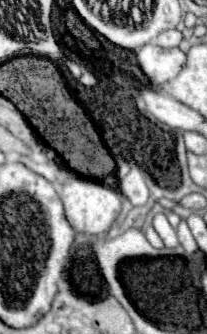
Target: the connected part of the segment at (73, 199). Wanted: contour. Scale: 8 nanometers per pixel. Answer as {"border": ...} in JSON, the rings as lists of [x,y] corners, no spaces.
{"border":[[[73,178],[61,188],[65,218],[79,234],[105,234],[121,212],[121,194],[93,180]]]}

